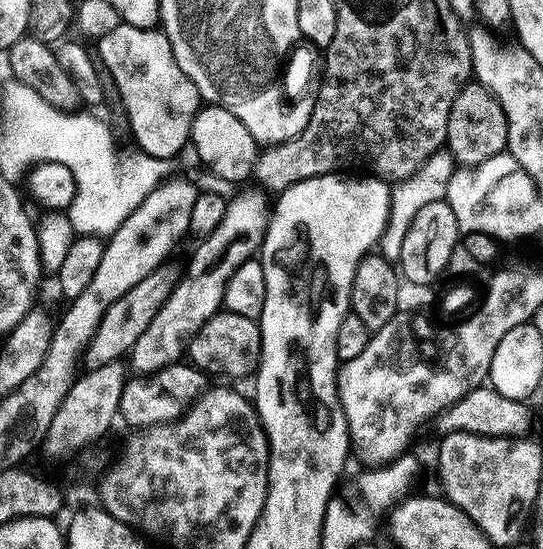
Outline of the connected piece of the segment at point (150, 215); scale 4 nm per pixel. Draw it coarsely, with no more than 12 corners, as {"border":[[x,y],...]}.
{"border":[[158,183],[112,233],[63,328],[108,307],[186,236],[197,185]]}

